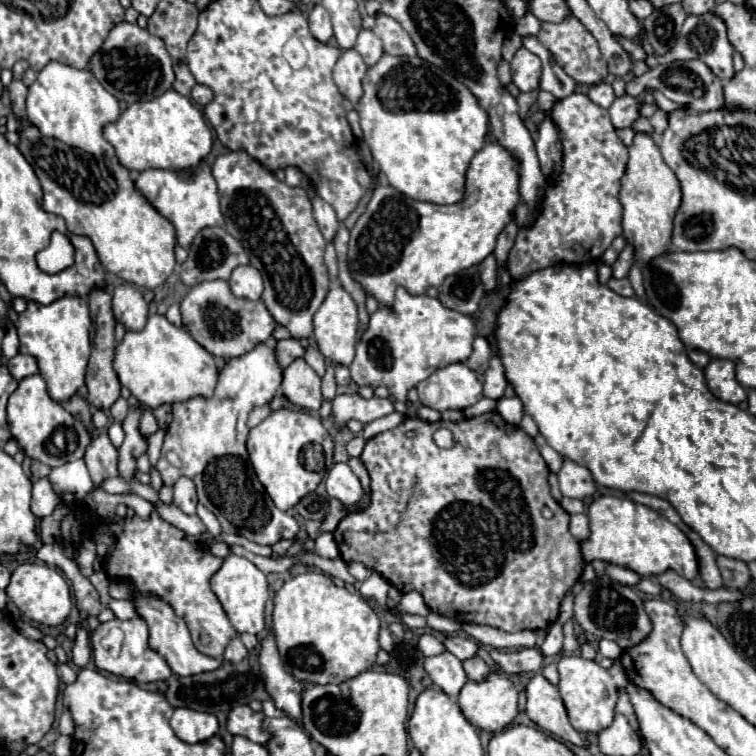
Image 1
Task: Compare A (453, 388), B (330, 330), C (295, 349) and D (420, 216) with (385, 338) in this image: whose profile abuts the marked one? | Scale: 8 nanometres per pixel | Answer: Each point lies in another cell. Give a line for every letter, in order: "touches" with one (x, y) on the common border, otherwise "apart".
A: touches (438, 369)
B: touches (354, 353)
C: apart
D: touches (395, 294)

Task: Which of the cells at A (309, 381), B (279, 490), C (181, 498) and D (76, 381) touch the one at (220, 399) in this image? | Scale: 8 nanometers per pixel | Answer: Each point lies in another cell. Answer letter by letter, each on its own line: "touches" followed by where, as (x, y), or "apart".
A: touches (281, 380)
B: touches (259, 480)
C: touches (193, 483)
D: apart

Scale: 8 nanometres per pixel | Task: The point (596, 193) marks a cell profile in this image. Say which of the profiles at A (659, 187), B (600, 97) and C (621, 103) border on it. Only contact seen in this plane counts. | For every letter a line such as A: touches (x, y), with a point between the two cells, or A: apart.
A: touches (619, 190)
B: touches (593, 101)
C: touches (610, 118)

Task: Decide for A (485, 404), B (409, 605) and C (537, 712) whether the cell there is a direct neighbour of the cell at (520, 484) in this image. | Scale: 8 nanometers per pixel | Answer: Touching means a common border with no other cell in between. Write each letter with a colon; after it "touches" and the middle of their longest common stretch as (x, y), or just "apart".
A: touches (480, 415)
B: touches (421, 597)
C: apart

